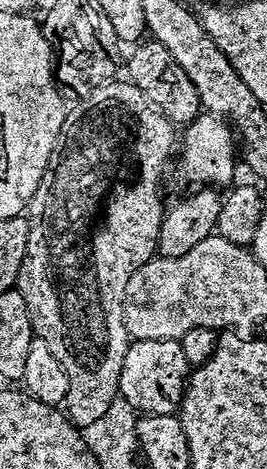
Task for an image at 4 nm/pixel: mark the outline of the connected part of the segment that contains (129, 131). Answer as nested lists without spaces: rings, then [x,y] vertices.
[[[114,80],[104,82],[99,88],[92,90],[90,94],[80,99],[78,106],[70,105],[65,111],[65,119],[61,125],[61,131],[57,137],[55,148],[51,152],[51,160],[43,172],[43,180],[39,188],[35,188],[35,196],[29,201],[27,217],[29,219],[29,231],[27,232],[27,252],[23,256],[23,264],[19,268],[16,290],[23,296],[23,304],[27,304],[27,316],[31,320],[31,328],[35,337],[44,340],[47,348],[59,364],[63,364],[63,372],[67,372],[67,396],[63,403],[64,413],[70,422],[78,428],[92,424],[103,412],[110,407],[121,385],[119,376],[123,368],[123,356],[127,356],[127,348],[130,344],[129,333],[123,320],[123,308],[125,307],[125,293],[127,292],[127,280],[142,266],[147,264],[157,254],[157,237],[159,236],[159,224],[165,215],[166,203],[161,203],[161,173],[165,170],[165,161],[172,159],[175,147],[179,142],[179,134],[175,131],[174,123],[166,120],[145,97],[128,80]]]

